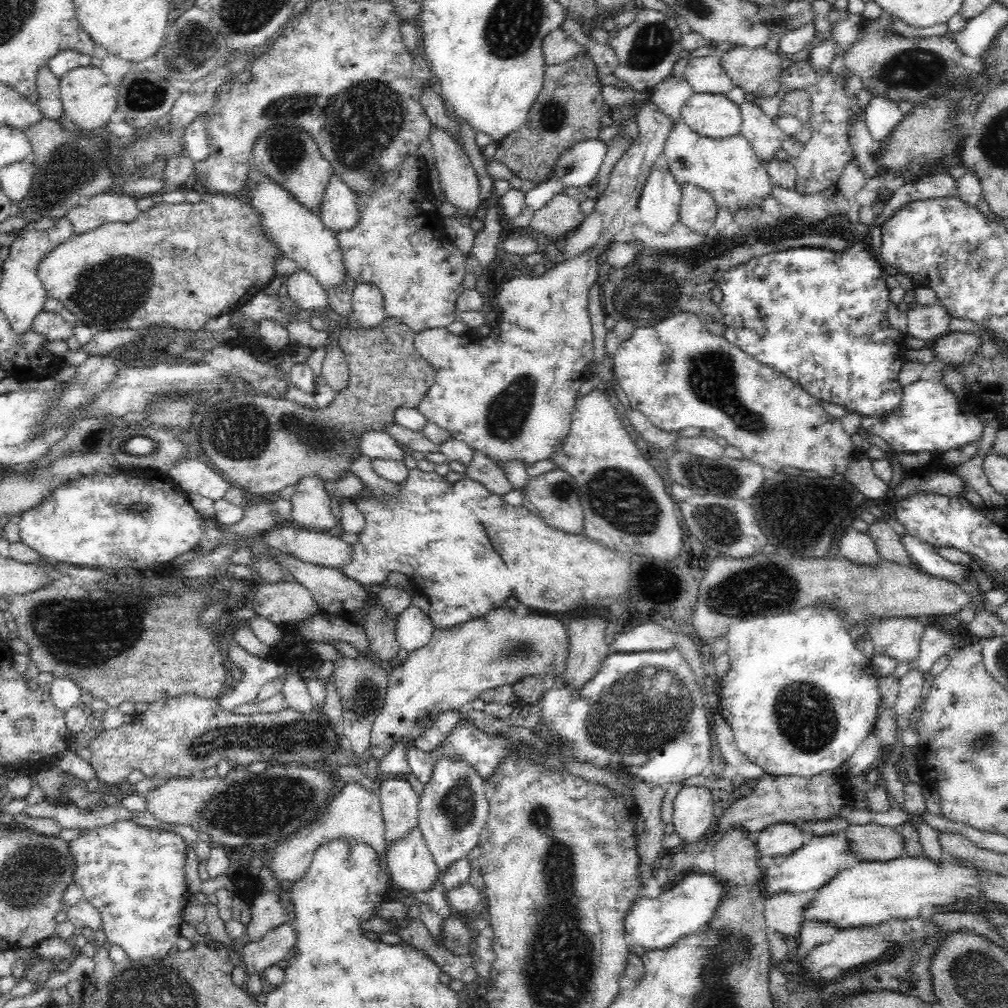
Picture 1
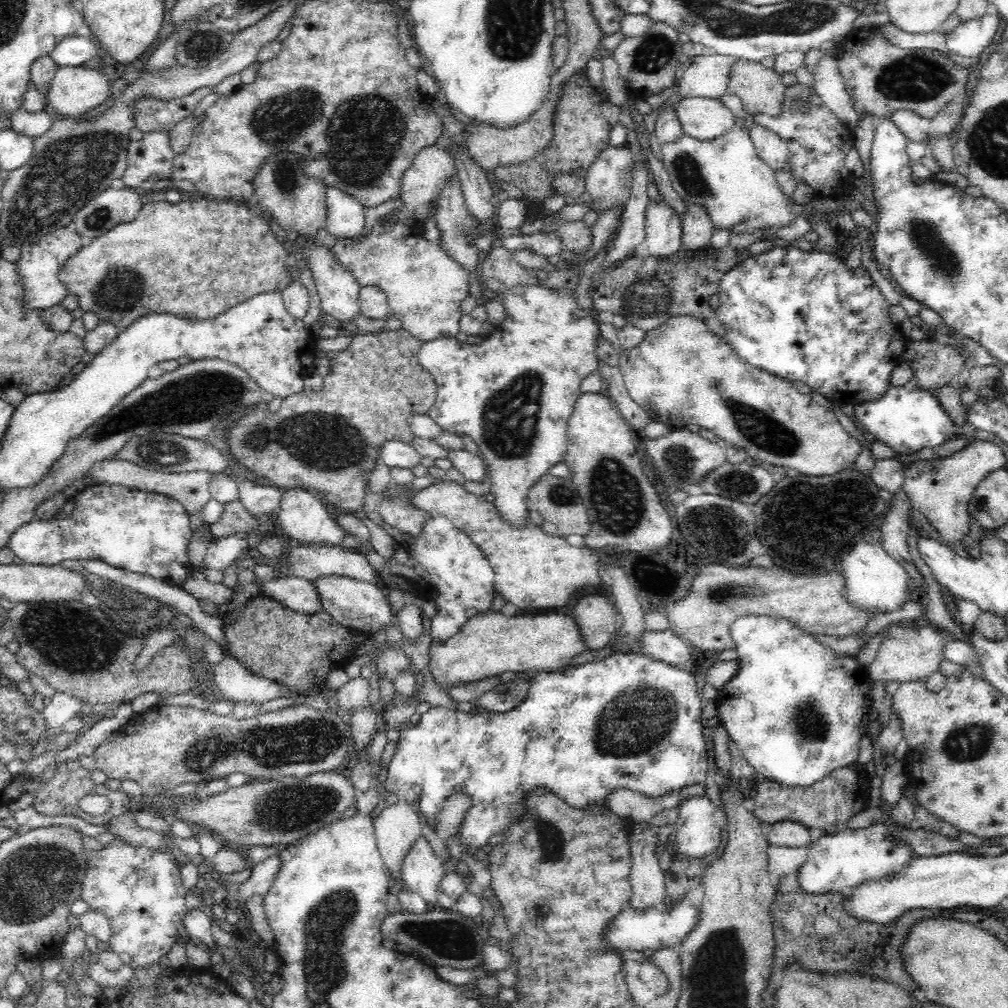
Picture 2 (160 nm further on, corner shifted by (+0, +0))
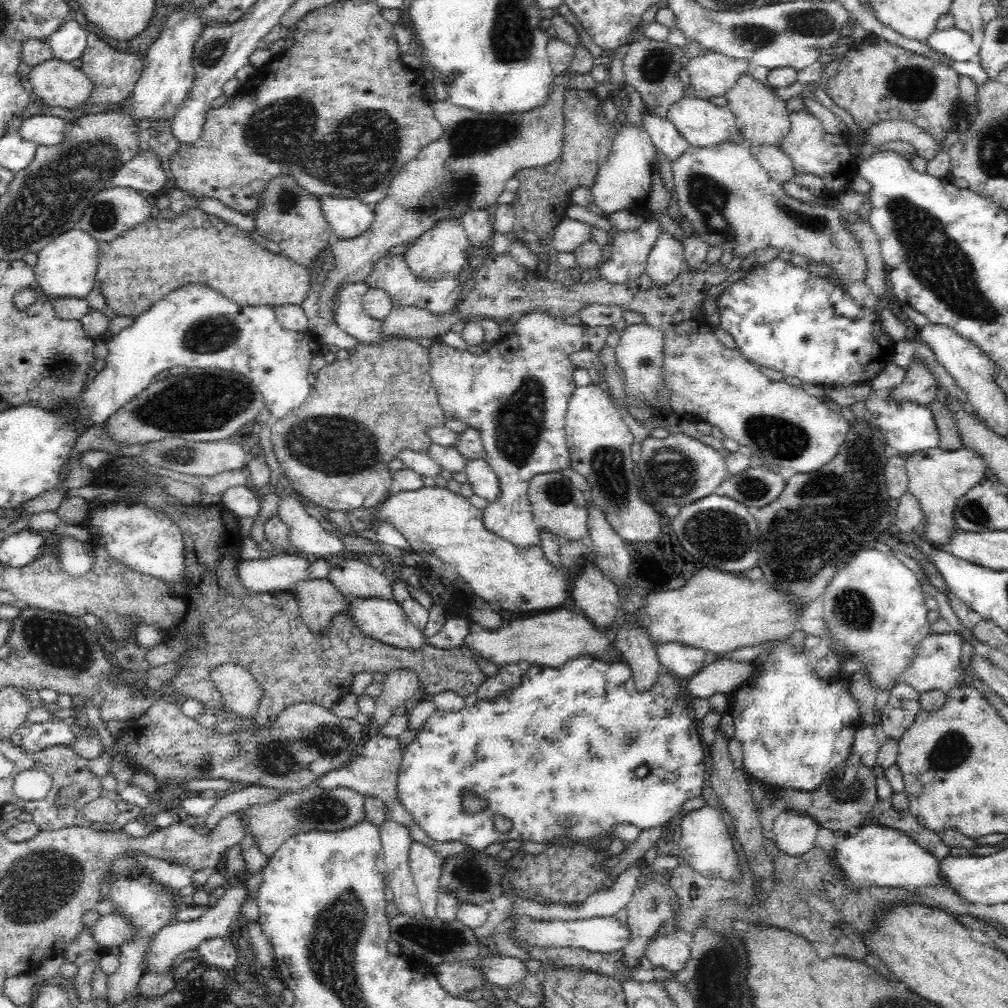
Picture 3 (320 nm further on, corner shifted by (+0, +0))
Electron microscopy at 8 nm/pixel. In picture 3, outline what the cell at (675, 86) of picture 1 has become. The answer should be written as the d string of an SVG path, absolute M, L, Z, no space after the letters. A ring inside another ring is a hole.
M648 113L642 114L643 128L648 131L657 150L670 162L682 156L682 153L689 147L688 141L676 131L676 127L670 124L667 117L660 118Z

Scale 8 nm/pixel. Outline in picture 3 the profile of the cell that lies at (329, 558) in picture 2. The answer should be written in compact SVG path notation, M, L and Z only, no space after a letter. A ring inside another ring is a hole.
M342 560L342 572L332 564L327 578L349 600L386 599L396 601L393 583L386 574L378 572L368 563L356 560Z

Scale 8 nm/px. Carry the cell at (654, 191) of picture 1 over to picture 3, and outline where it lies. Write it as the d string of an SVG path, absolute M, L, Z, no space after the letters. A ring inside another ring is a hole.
M662 231L649 252L646 274L656 287L667 287L682 274L684 262L683 244Z

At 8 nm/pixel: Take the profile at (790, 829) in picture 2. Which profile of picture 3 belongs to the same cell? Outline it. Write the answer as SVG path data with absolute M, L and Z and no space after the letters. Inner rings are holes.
M785 810L774 818L771 830L781 852L801 856L817 845L816 839L820 828L811 816Z

